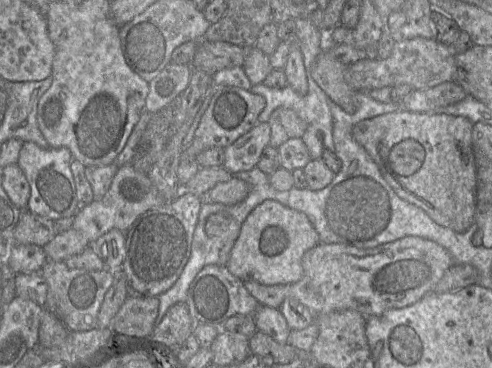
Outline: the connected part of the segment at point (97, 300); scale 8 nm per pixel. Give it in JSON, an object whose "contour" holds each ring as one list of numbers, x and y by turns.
{"contour":[[49,259,40,273,48,284,43,308,54,313,70,331,88,331,97,327,99,309,107,290,114,283,114,273,106,268,100,271,71,269,64,261]]}

